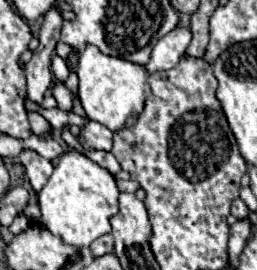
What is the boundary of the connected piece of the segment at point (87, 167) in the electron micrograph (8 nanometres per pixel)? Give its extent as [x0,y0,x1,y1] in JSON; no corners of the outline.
[38,150,118,246]

